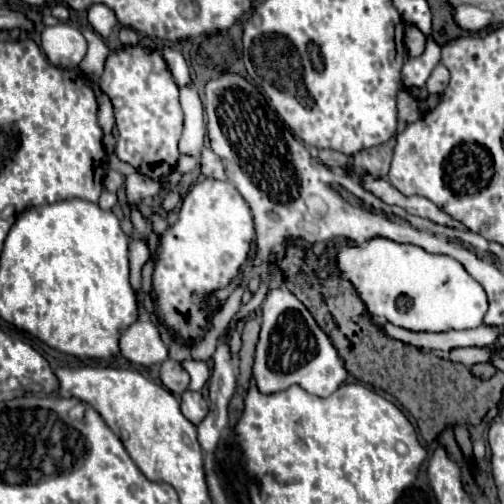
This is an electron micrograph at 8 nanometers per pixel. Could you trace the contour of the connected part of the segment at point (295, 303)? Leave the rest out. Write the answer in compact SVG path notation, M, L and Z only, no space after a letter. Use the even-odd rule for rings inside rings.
M269 290L261 310L261 336L257 344L253 378L261 392L281 392L293 384L315 396L331 396L349 372L329 336L315 322L311 312L289 290Z

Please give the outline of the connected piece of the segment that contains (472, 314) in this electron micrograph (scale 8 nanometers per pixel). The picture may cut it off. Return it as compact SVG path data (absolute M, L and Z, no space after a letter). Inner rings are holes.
M375 238L361 246L345 246L339 250L337 264L357 288L371 316L379 322L387 320L413 332L445 332L469 330L483 324L487 312L487 294L473 280L463 264L451 256L429 254L413 244L397 244L387 238Z

